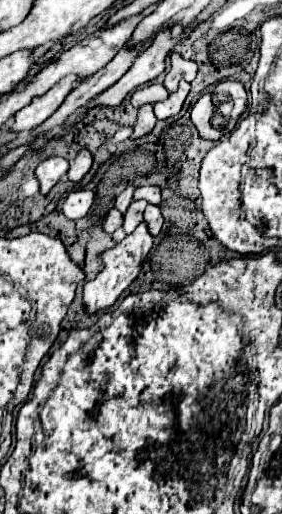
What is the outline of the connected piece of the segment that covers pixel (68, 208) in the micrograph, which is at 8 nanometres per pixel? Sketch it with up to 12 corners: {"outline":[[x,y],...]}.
{"outline":[[91,189],[67,195],[63,213],[67,219],[81,219],[95,201]]}

